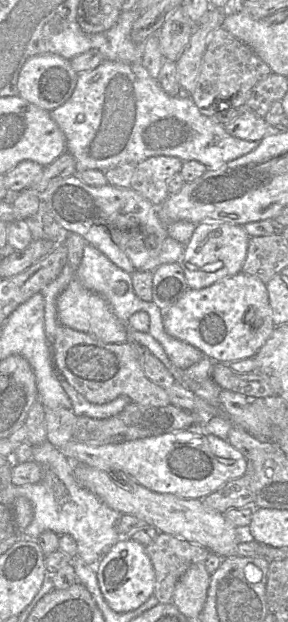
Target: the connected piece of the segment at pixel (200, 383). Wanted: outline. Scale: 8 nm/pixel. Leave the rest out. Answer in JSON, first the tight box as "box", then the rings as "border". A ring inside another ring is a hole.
{"box":[183,356,221,407],"border":[[[204,356],[198,363],[183,369],[183,386],[215,407],[220,407],[221,387],[211,377],[213,360]]]}

